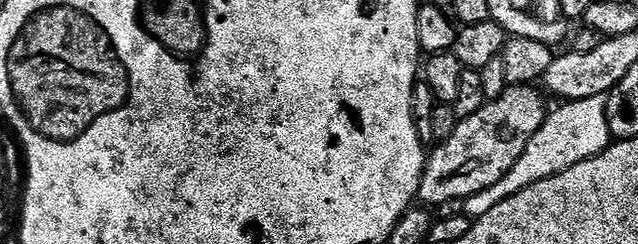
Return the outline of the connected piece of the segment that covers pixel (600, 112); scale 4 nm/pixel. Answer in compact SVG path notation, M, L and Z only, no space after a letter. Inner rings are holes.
M594 96L569 100L558 105L556 112L546 113L541 130L529 138L525 146L525 154L513 162L513 170L501 178L501 182L493 182L493 186L485 186L485 190L477 190L467 200L462 201L462 215L478 218L489 214L493 206L505 202L521 190L533 186L533 182L541 182L545 178L553 178L573 166L577 162L585 162L597 154L601 154L613 143L613 137L607 121L607 96Z

